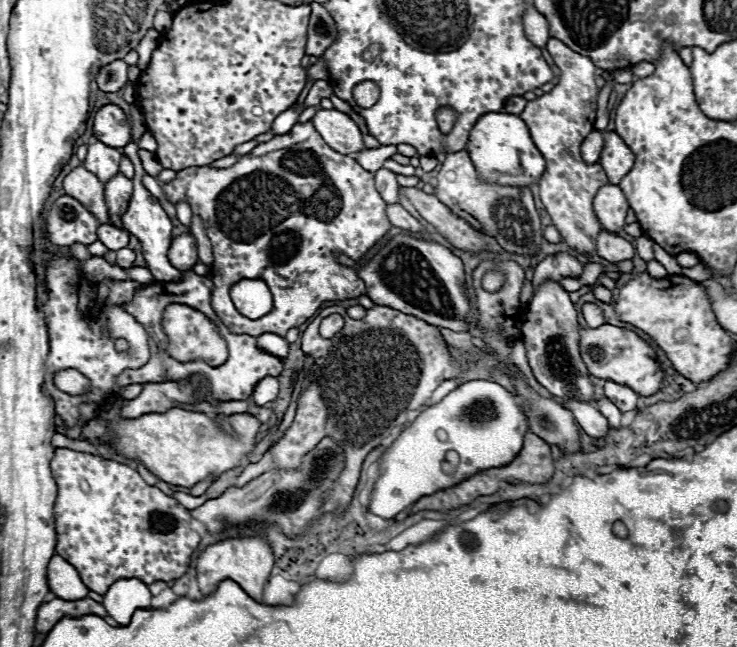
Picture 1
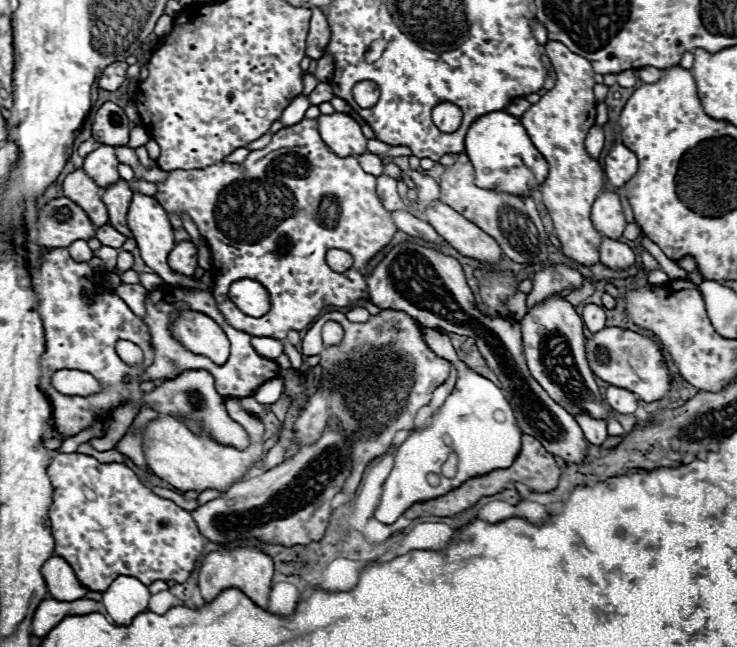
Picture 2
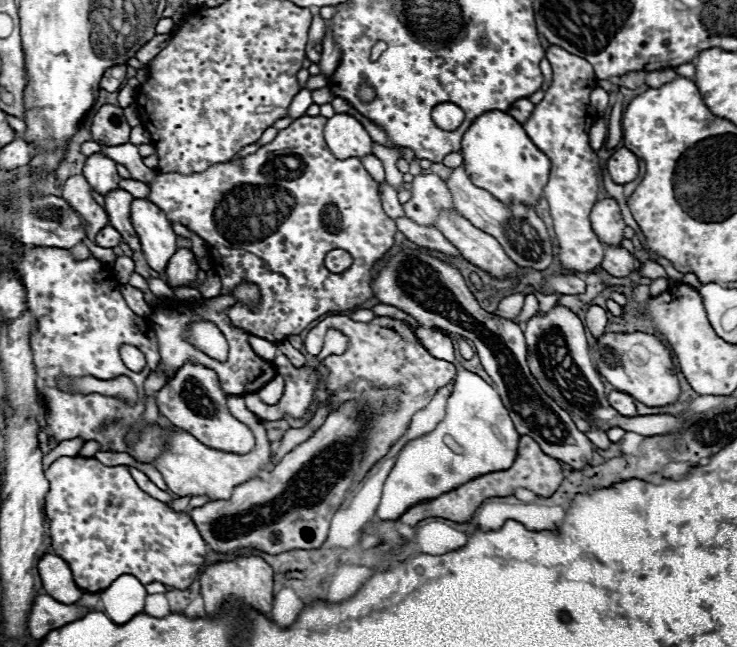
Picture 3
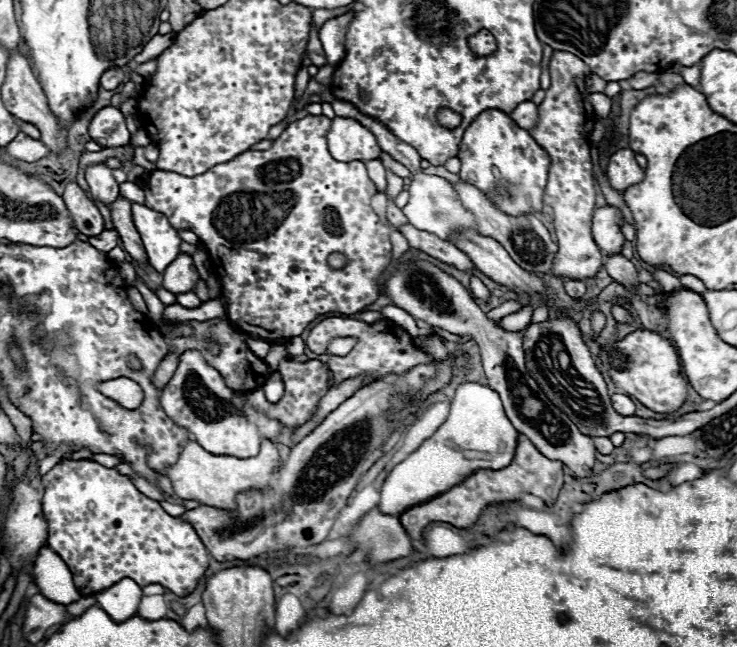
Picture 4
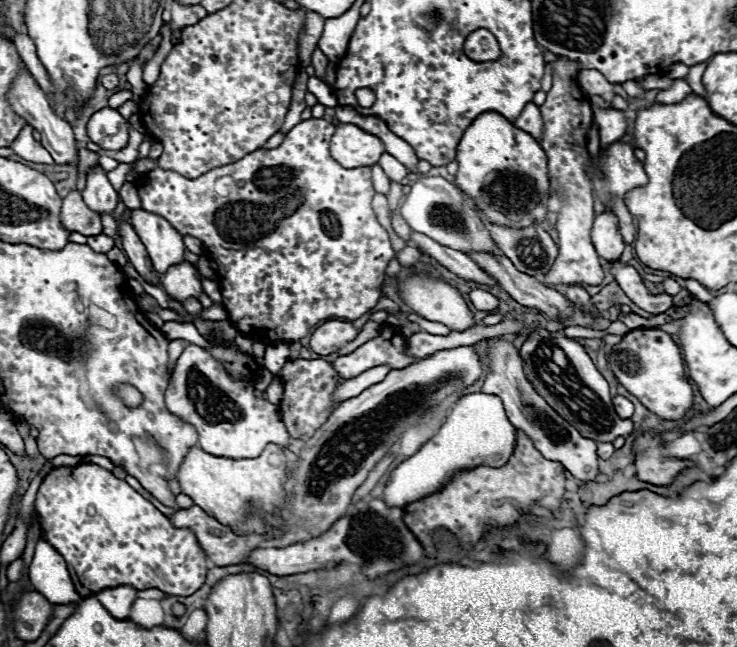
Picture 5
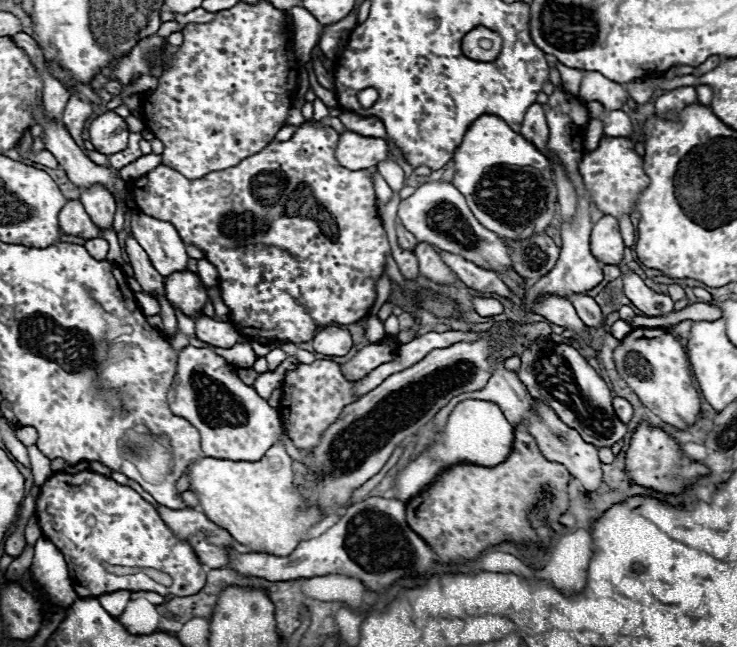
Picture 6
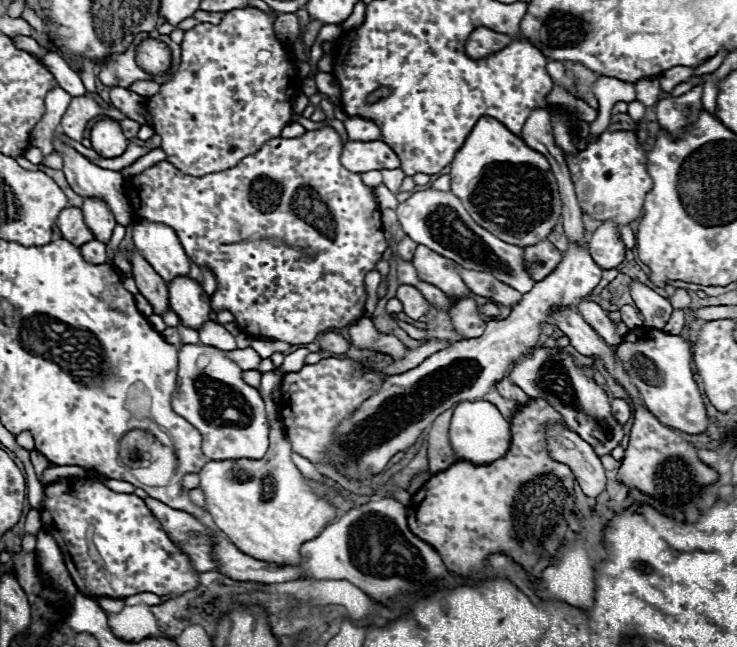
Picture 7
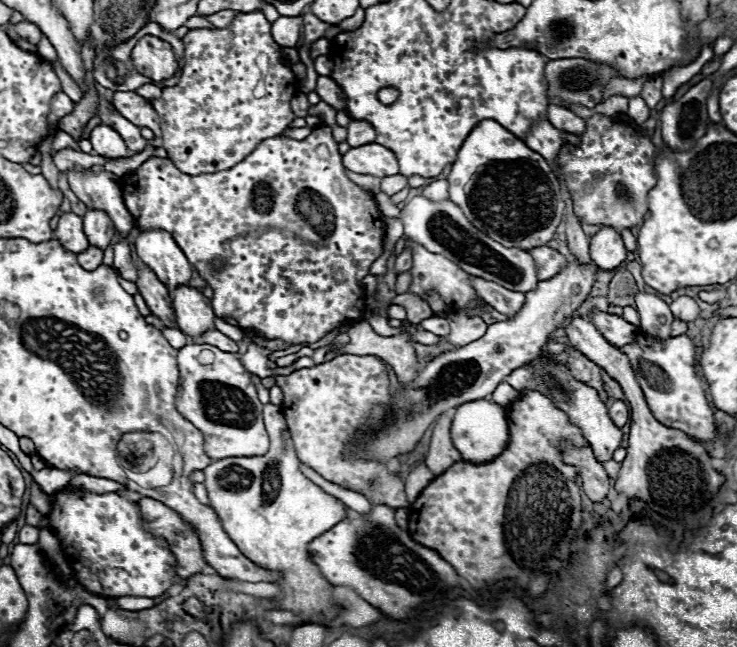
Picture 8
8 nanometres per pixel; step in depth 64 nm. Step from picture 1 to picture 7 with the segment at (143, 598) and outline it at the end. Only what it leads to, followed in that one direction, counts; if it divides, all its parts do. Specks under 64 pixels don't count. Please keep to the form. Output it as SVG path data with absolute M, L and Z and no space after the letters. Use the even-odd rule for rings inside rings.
M102 596L98 598L100 606L106 610L106 612L112 612L112 614L118 614L122 608L124 608L124 598L110 598L110 596Z

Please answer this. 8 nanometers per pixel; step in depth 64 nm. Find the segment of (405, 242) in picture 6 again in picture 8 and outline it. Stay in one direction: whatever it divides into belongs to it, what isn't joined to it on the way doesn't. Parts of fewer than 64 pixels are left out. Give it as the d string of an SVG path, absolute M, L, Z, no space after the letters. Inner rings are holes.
M404 246L396 256L396 274L410 270L410 268L412 268L412 250L408 246Z

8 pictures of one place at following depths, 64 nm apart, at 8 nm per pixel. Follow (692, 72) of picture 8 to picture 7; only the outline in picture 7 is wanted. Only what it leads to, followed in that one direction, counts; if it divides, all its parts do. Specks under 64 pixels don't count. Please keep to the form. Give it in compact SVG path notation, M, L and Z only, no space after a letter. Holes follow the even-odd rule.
M674 66L674 68L666 70L666 72L660 76L662 90L664 90L664 92L670 92L676 84L688 80L688 78L692 76L692 70L694 70L694 68L688 68L688 66Z

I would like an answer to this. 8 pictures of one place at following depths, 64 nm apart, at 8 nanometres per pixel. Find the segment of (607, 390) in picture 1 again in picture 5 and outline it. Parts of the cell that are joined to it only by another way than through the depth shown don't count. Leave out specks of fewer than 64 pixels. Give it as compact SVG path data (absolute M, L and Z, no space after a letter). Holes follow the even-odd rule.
M616 396L614 398L614 410L618 412L620 418L632 418L634 404L628 398L624 398L624 396Z

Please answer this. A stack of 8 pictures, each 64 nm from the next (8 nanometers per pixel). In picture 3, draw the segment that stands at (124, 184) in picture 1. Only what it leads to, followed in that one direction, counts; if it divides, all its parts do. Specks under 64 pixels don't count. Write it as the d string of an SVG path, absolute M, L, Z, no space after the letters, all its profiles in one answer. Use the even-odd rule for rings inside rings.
M116 188L112 192L108 192L104 196L104 202L106 202L106 212L110 216L110 226L114 226L124 242L130 244L132 250L140 250L140 242L138 242L138 236L130 224L130 204L132 204L134 196L122 188Z

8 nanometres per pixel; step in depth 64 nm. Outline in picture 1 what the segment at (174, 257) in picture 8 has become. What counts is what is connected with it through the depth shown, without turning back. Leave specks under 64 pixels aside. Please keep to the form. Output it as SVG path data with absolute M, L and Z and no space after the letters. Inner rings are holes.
M134 182L134 194L128 202L126 212L122 214L122 224L130 234L134 234L140 240L144 258L148 262L148 270L154 274L154 278L158 282L180 280L182 278L180 270L174 268L168 260L168 248L170 248L170 240L172 240L172 234L170 234L172 232L172 222L170 222L168 214L164 212L164 208L160 206L160 202L142 186L142 182Z

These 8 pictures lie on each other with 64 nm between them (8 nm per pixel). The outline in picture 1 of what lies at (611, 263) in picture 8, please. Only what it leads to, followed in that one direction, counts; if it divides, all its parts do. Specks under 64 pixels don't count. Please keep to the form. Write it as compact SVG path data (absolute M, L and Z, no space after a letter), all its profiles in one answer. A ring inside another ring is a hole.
M604 184L594 198L596 218L608 232L620 232L624 228L628 208L628 200L616 184Z

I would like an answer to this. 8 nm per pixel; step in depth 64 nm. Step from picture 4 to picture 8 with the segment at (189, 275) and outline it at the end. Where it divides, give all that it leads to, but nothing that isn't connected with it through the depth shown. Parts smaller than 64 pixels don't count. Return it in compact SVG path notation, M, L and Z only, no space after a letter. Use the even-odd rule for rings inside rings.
M180 286L172 292L172 308L176 312L176 324L186 336L200 338L206 330L214 328L214 312L210 300L192 286Z

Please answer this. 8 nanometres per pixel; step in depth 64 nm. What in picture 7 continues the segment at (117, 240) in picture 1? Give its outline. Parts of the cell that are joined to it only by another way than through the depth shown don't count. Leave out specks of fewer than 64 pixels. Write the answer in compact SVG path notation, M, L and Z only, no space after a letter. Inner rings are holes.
M90 240L80 250L82 250L82 256L90 264L104 264L106 262L106 244L100 240Z

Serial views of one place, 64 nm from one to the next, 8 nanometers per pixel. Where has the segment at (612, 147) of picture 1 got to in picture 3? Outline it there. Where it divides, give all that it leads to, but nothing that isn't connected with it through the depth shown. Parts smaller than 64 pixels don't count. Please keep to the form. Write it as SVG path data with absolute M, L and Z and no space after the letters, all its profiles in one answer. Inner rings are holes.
M618 148L608 158L608 174L616 184L628 184L638 178L638 158L628 148Z

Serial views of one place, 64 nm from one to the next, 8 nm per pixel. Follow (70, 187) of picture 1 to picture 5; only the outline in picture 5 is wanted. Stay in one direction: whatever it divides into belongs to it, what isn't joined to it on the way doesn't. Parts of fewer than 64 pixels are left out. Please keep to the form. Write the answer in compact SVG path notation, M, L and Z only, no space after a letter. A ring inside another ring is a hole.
M80 190L68 192L62 198L62 224L71 232L78 232L84 236L97 236L102 233L102 220L98 212L92 212L82 196Z

